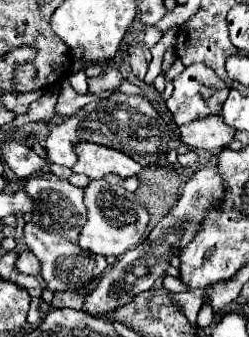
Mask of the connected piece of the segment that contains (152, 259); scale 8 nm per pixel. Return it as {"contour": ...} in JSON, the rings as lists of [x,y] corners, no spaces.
{"contour":[[[202,167],[198,169],[192,179],[184,185],[184,191],[178,199],[178,203],[170,209],[166,219],[158,221],[154,229],[150,231],[148,239],[138,245],[136,249],[124,253],[112,267],[108,267],[100,275],[100,283],[96,291],[92,291],[86,297],[84,311],[90,311],[90,315],[104,315],[106,309],[116,309],[124,303],[128,303],[134,295],[152,289],[154,281],[170,267],[170,257],[178,255],[178,249],[184,249],[186,243],[194,237],[194,231],[198,229],[198,223],[204,217],[204,211],[210,209],[210,199],[220,199],[222,197],[222,179],[218,175],[218,167]]]}

